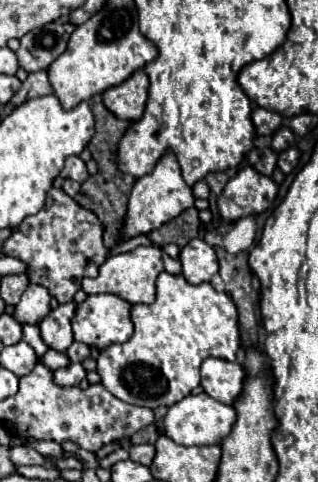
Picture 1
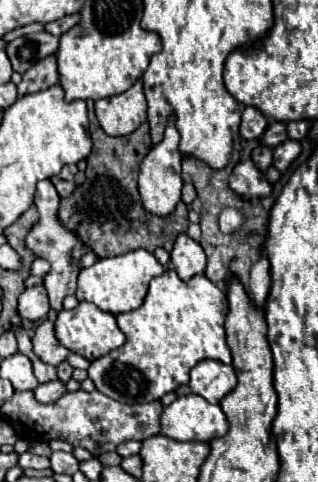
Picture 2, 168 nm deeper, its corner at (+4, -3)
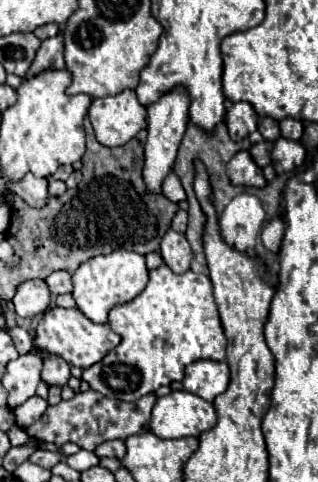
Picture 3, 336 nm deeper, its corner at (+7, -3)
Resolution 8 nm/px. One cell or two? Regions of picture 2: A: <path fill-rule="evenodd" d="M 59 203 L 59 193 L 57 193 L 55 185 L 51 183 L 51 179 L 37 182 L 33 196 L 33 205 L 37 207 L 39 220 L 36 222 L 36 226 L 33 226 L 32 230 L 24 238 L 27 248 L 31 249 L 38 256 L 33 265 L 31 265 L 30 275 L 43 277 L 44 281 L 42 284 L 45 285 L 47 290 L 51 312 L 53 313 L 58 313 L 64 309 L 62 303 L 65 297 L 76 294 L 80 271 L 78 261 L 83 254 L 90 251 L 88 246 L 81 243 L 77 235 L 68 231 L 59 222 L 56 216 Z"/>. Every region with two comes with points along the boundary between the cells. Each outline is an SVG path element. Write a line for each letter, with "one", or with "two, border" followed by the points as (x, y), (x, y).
A: two, border (38, 257), (43, 257), (50, 266), (50, 270), (44, 277)

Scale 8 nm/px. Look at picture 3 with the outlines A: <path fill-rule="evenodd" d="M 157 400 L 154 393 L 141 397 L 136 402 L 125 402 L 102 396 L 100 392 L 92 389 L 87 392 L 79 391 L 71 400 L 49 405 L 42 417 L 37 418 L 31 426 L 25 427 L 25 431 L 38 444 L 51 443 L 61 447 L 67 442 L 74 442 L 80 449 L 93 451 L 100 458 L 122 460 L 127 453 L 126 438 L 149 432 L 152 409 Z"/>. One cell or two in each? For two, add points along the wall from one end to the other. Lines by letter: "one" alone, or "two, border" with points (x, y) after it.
A: two, border (125, 440), (119, 438), (107, 439), (93, 451)

